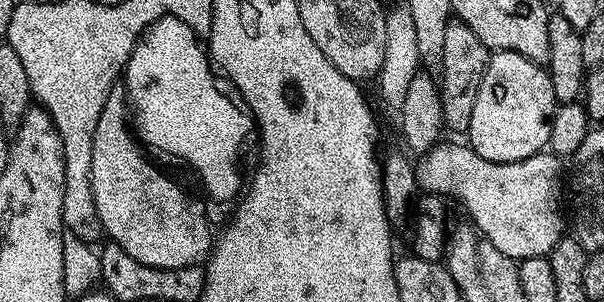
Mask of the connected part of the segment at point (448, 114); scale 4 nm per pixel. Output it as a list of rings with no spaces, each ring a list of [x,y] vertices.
[[[458,18],[447,21],[445,26],[445,50],[443,51],[443,66],[441,69],[441,79],[439,86],[439,106],[443,110],[443,123],[448,129],[450,127],[455,132],[470,133],[471,123],[473,122],[473,105],[477,102],[477,90],[481,86],[481,78],[485,78],[487,63],[491,61],[492,53],[461,22]]]

